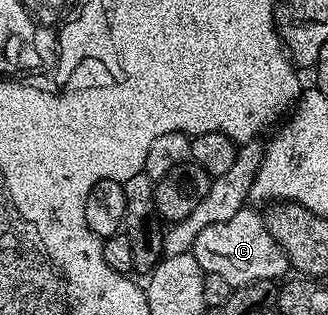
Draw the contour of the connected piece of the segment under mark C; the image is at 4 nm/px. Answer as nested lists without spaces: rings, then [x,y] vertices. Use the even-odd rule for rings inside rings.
[[[244,209],[240,213],[235,213],[229,221],[220,221],[220,225],[208,225],[208,229],[202,230],[200,237],[196,237],[192,248],[192,254],[196,257],[196,261],[200,261],[203,271],[208,275],[216,273],[224,277],[224,281],[228,281],[232,289],[246,287],[249,283],[256,281],[268,281],[269,279],[278,281],[287,274],[285,271],[288,271],[286,254],[282,252],[282,247],[276,241],[276,237],[272,237],[272,233],[266,228],[265,218],[250,210],[254,209]]]

